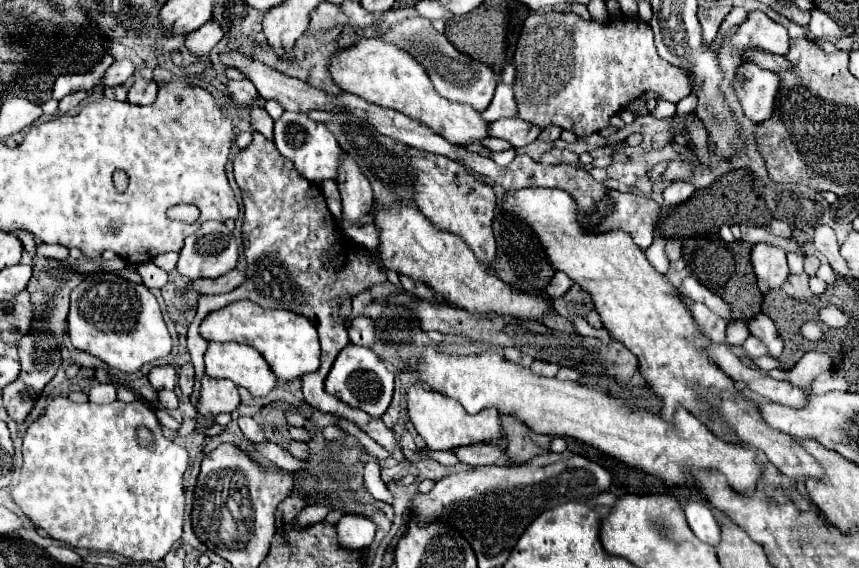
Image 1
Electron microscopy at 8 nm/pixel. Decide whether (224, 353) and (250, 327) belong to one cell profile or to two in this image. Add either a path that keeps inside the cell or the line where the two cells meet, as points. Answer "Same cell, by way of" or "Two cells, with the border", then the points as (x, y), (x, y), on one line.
Two cells, with the border (210, 343), (239, 342), (252, 346), (264, 357), (279, 383)

